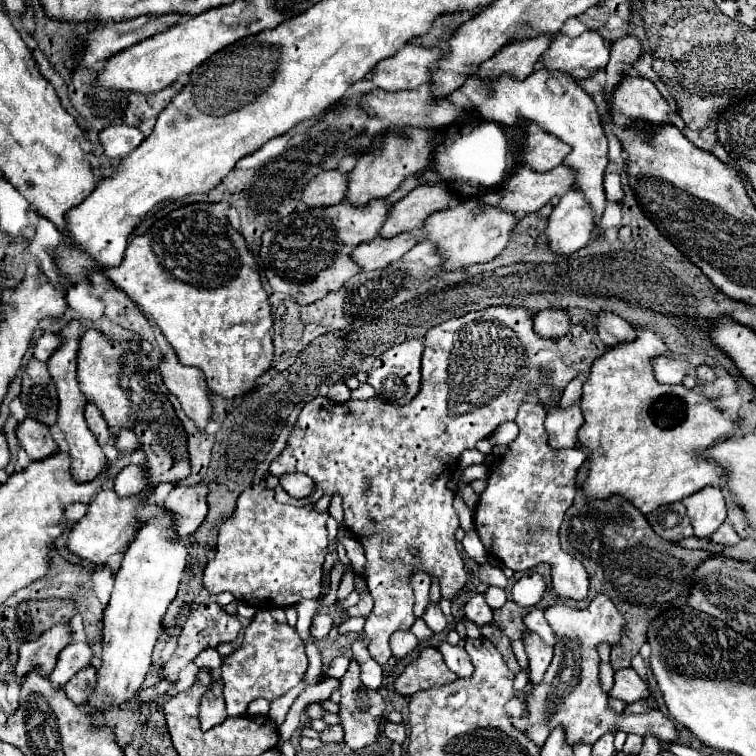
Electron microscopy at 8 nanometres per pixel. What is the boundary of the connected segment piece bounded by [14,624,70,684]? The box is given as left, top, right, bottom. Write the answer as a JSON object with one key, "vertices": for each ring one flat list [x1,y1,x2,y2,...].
{"vertices":[[58,624,52,630,44,632,34,642,24,642,20,646,20,660,16,664,16,682,22,684,28,672,38,670,42,676,50,676,56,666,60,650,70,642,70,626]]}

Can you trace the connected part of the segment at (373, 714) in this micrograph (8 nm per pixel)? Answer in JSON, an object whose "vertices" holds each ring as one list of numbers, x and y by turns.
{"vertices":[[352,660,350,662,350,668,348,672,342,676,342,686,340,686,340,694,342,694,342,700,340,700,340,710,338,710,338,716,340,716,340,726,344,730,344,744,352,750,360,750,360,748,366,748,366,746,372,746,376,740,378,740,378,732,380,732,380,722,384,718,384,708,386,708,386,702,384,698,380,696,380,692,376,690,368,690,362,680,360,680,360,668,358,664]]}

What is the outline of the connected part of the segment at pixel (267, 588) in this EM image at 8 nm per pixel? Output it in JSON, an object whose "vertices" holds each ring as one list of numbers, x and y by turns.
{"vertices":[[252,486,244,490,238,498,234,514,220,526,216,556,208,562,204,570,204,586,210,594,232,592,236,600,252,604,260,610,286,608,294,606,300,600,318,600,320,598,320,574,328,548,328,530,326,520,328,512,316,512,308,508,296,508,288,504,278,504,274,500,274,490,258,490]]}

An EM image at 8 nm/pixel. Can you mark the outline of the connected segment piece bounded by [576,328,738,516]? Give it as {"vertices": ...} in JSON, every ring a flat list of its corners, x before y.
{"vertices":[[636,330,638,338,632,344,610,348,592,364,590,378,584,382,582,390,580,408,584,414,584,424,578,430,576,448,590,452,590,472,582,484,582,490,588,498,608,500,610,496,622,496,646,516,658,506,672,504,702,490,708,484,716,484,722,478,722,470,714,462,698,458,698,452,722,442,724,436,730,434,738,424,724,418,724,414,696,390,658,384,650,366,650,358,666,356,668,350,662,338,652,330]]}

